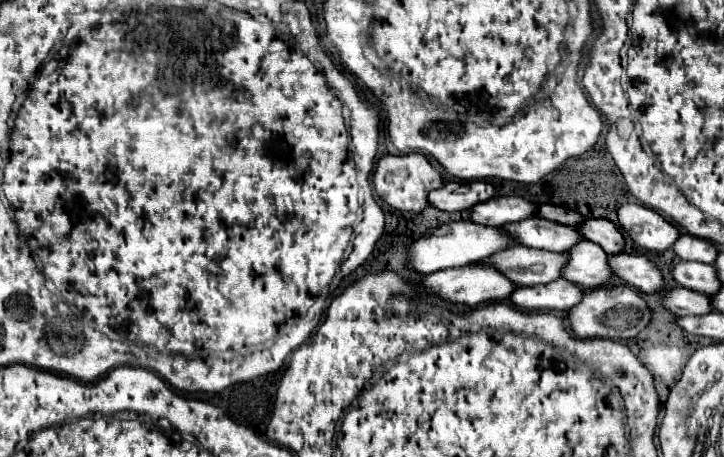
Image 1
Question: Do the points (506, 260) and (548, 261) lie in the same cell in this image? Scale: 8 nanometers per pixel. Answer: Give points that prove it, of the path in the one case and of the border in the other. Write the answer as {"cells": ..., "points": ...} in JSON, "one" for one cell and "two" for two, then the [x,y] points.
{"cells":"one","points":[[527,259]]}

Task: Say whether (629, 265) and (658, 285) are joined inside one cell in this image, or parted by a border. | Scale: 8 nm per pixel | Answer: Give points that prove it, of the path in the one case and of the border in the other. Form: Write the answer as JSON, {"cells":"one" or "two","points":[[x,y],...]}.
{"cells":"one","points":[[645,273]]}

